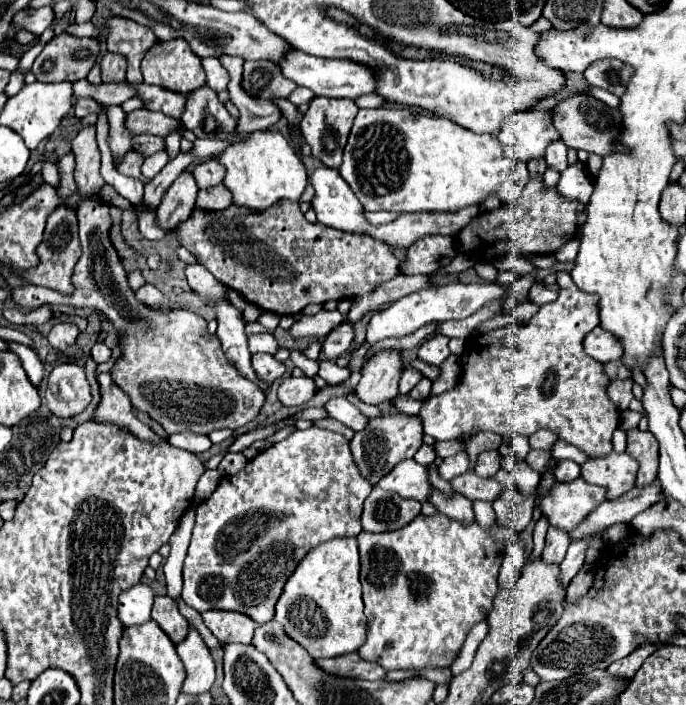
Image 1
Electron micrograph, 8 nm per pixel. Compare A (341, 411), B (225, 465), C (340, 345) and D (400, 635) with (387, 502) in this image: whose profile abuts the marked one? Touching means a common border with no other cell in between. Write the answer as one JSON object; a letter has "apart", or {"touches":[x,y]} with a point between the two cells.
{"A":"apart","B":"apart","C":"apart","D":{"touches":[392,530]}}

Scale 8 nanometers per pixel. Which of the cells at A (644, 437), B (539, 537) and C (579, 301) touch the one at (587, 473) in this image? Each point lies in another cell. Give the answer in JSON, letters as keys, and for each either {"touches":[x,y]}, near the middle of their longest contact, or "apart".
{"A":{"touches":[637,464]},"B":"apart","C":{"touches":[600,456]}}

